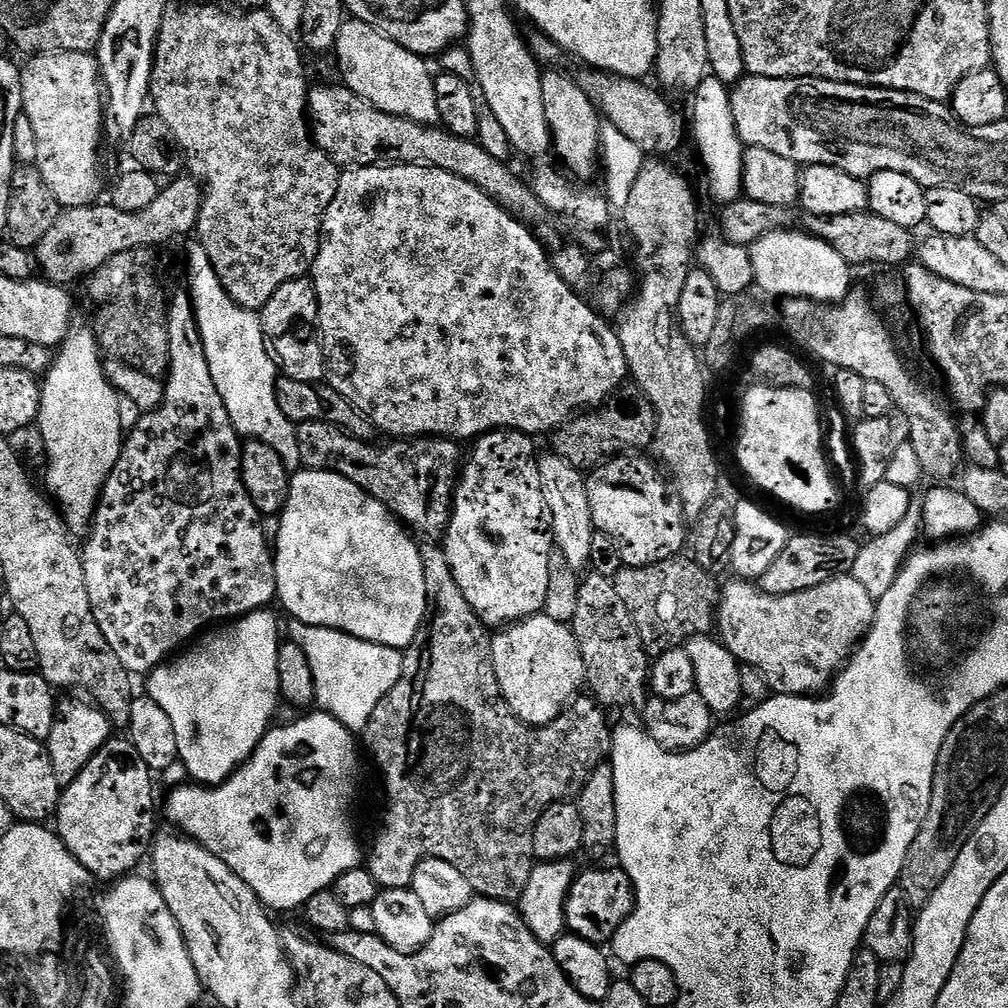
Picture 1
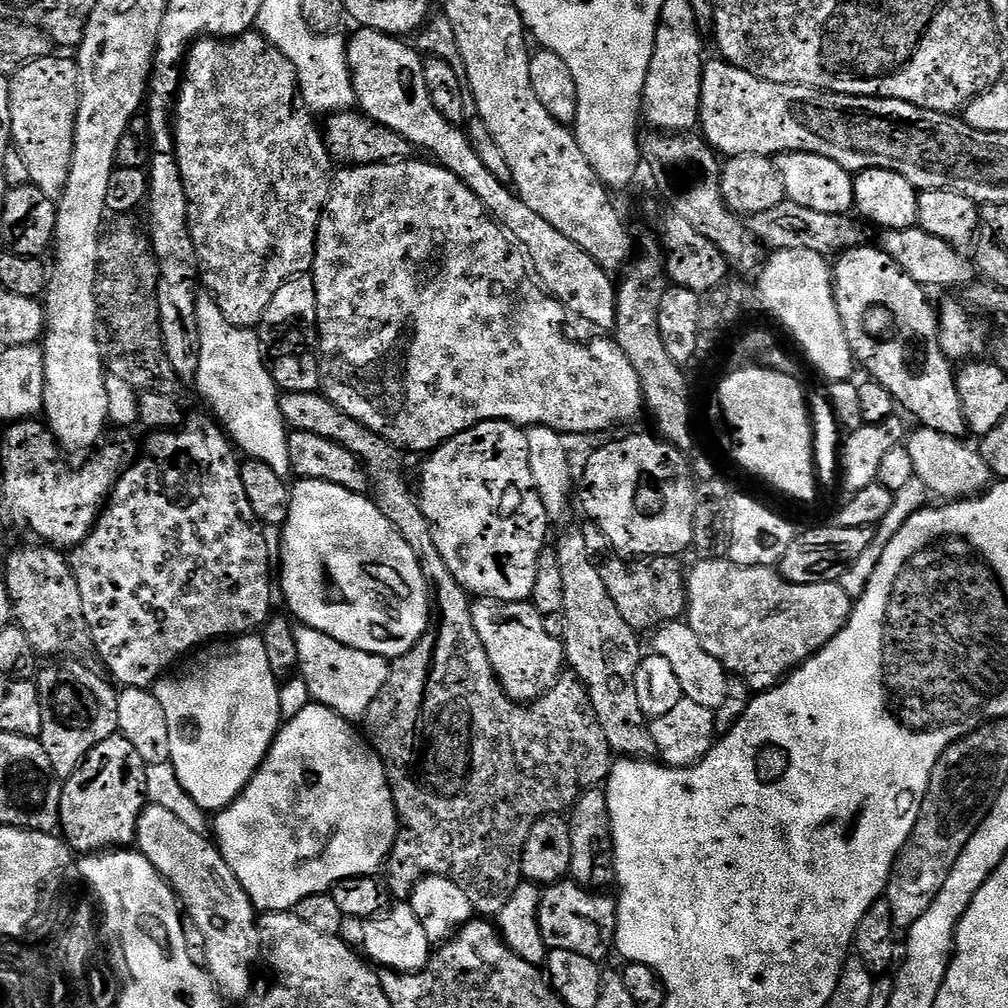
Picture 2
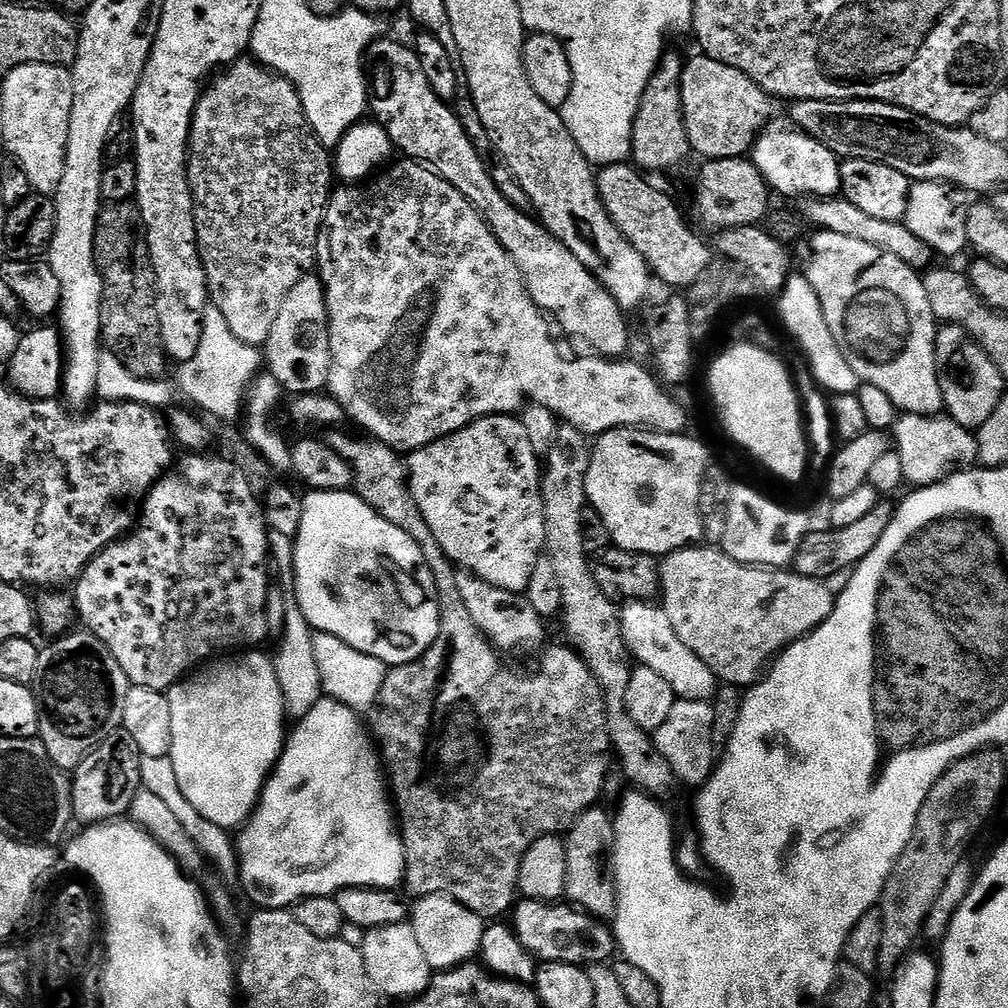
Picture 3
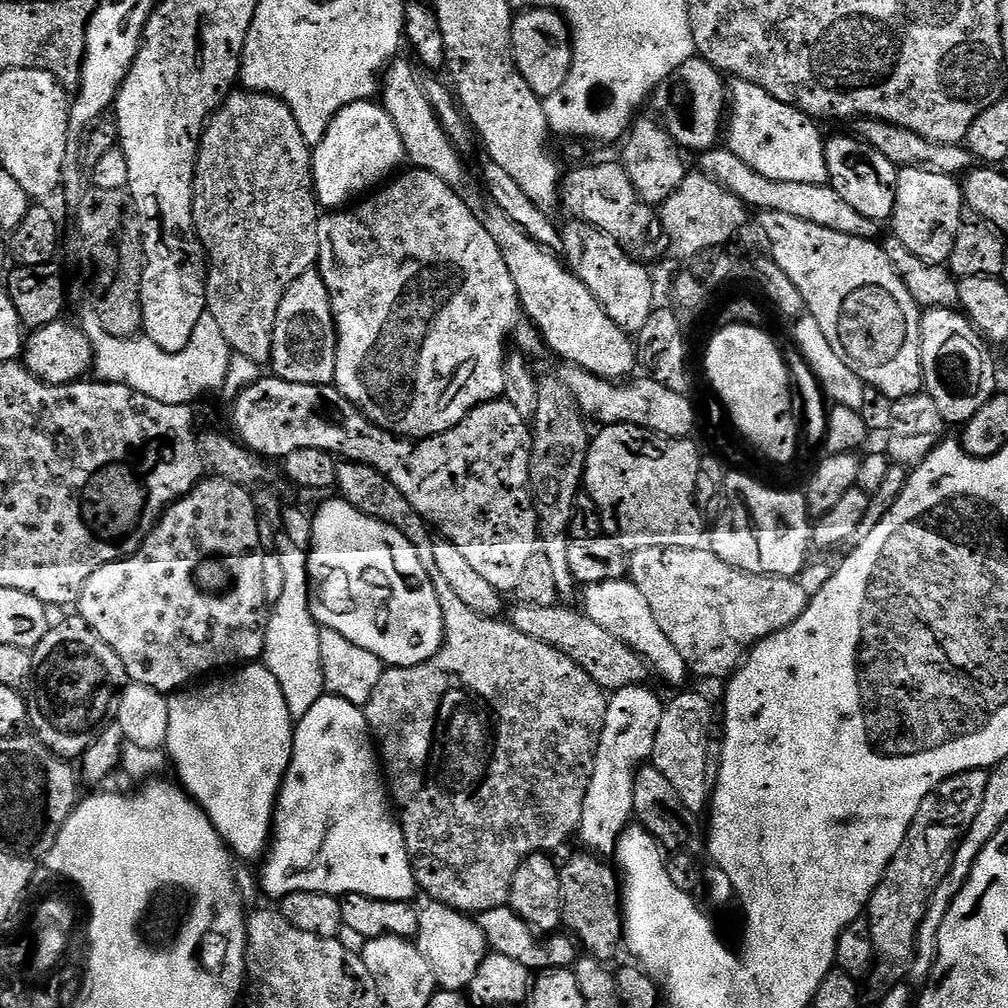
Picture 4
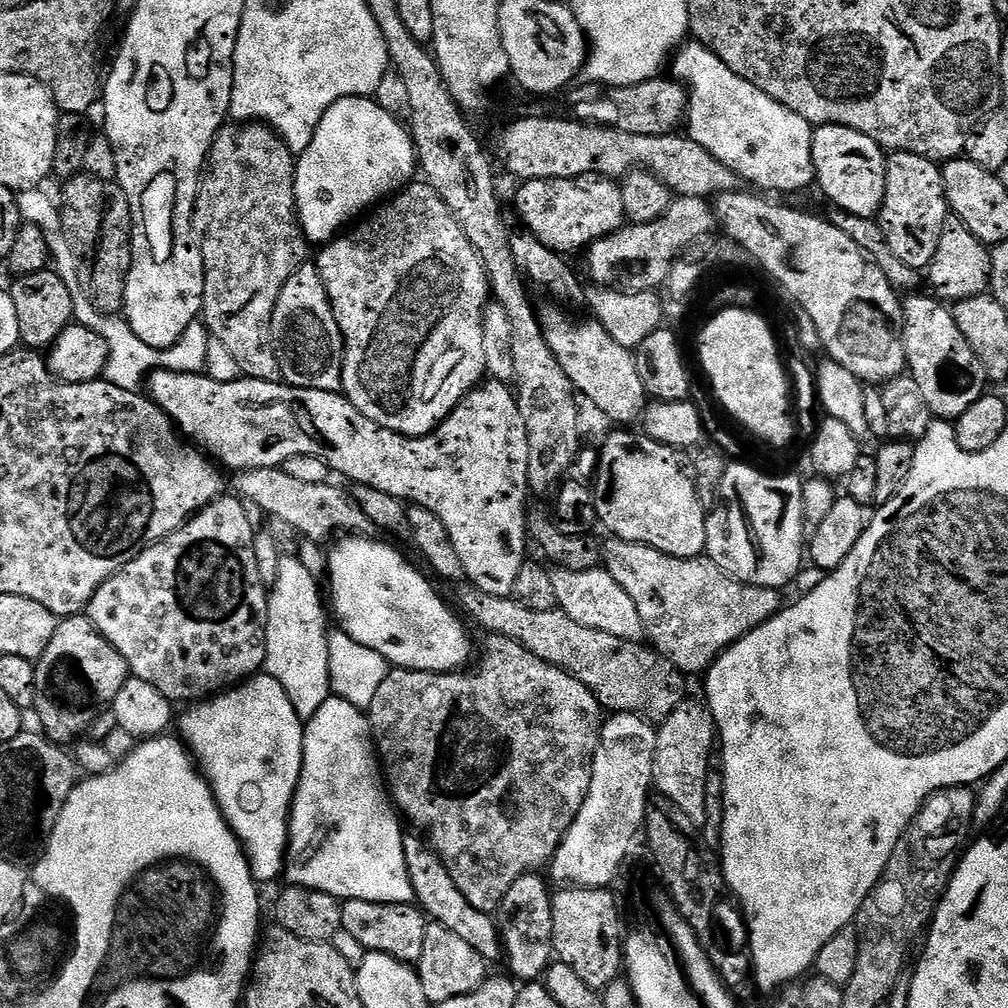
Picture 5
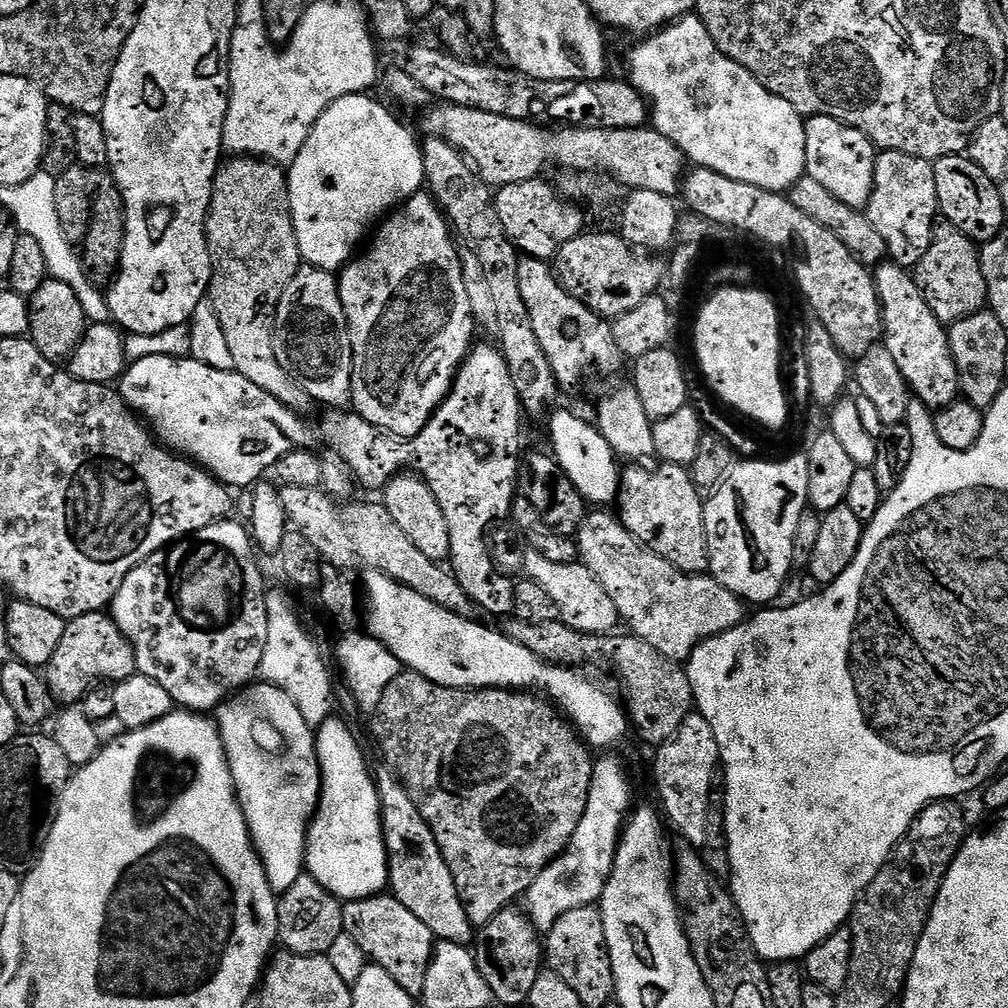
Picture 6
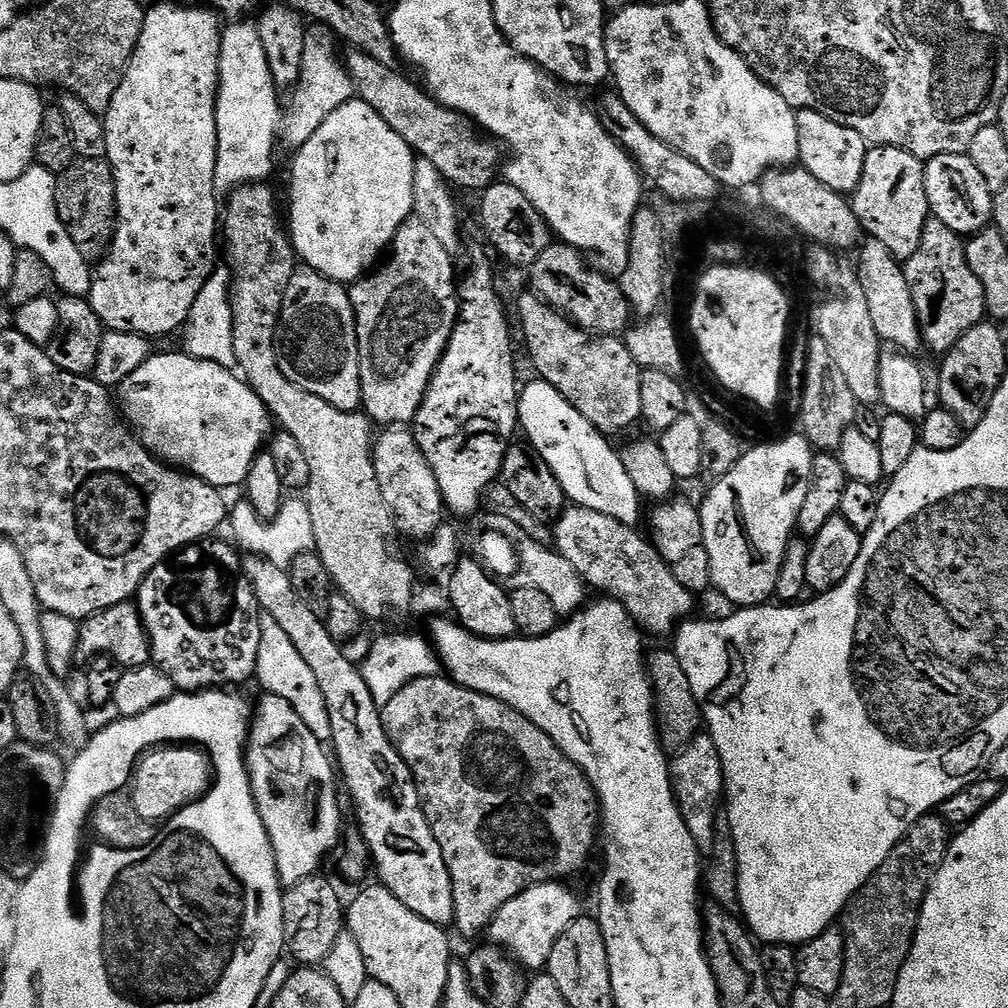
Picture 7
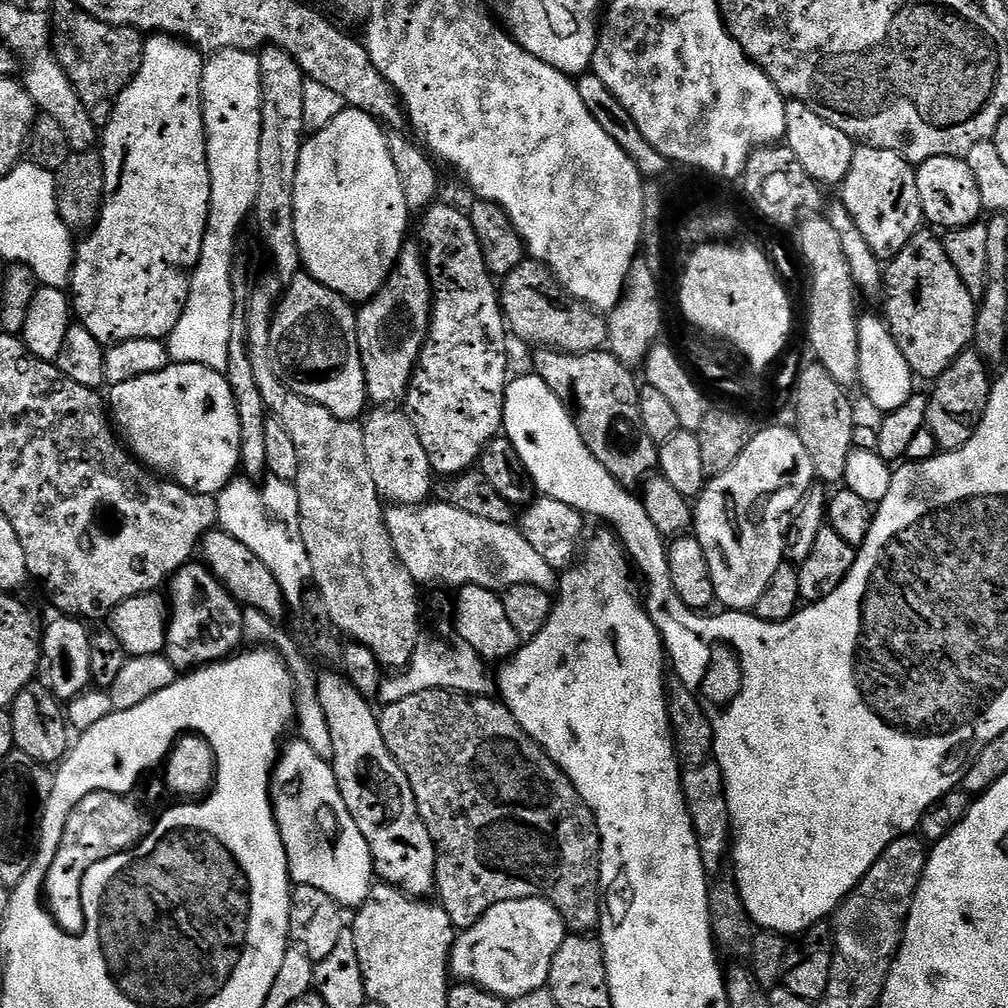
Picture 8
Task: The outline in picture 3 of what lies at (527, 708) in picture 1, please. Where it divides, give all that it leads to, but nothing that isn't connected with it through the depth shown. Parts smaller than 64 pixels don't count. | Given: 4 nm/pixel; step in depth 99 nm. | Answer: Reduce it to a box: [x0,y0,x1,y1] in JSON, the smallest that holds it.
[456,571,545,653]

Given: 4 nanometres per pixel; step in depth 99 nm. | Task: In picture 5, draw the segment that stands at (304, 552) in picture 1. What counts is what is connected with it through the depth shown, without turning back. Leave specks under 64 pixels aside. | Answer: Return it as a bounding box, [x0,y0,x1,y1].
[326,536,472,672]

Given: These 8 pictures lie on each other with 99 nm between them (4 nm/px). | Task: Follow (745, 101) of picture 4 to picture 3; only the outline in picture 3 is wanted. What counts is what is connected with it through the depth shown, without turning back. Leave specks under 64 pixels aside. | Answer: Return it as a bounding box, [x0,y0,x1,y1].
[750,126,841,198]

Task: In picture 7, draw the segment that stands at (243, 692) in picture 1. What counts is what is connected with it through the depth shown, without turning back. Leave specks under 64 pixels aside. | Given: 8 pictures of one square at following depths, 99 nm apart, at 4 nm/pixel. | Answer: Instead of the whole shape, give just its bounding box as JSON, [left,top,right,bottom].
[246,694,341,886]

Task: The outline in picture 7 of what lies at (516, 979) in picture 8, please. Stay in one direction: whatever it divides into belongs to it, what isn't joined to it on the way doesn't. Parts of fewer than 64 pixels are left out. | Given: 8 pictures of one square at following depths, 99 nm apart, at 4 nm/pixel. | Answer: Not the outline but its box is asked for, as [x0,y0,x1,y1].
[486,882,582,970]

